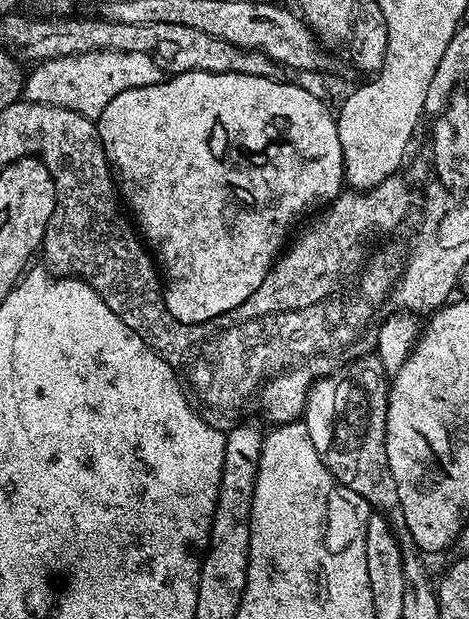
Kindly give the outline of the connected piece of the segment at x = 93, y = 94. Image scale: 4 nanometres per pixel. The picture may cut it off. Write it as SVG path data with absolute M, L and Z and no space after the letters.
M100 50L74 56L45 58L27 73L22 96L30 103L66 107L95 120L119 92L129 91L130 88L148 87L163 81L163 78L164 73L158 68L157 62L145 53Z

